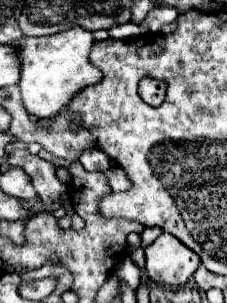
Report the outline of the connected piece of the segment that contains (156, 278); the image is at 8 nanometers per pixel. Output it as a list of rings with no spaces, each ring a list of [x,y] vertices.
[[[163,233],[145,249],[145,271],[151,285],[185,285],[199,265],[201,259],[171,233]]]

